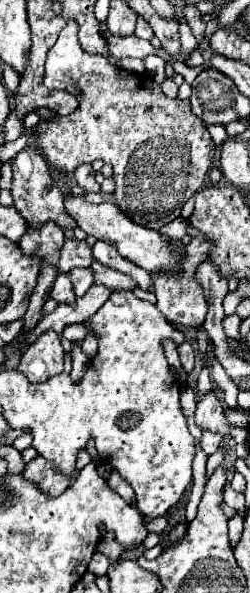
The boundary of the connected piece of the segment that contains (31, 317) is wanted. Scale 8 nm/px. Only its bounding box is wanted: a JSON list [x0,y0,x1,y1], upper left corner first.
[20,223,64,335]

